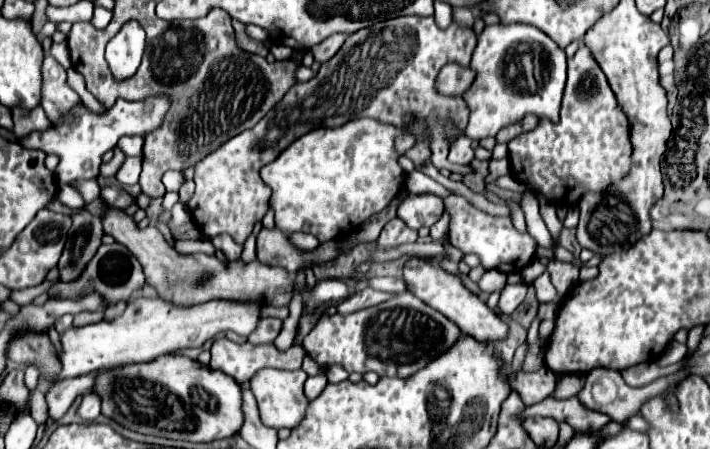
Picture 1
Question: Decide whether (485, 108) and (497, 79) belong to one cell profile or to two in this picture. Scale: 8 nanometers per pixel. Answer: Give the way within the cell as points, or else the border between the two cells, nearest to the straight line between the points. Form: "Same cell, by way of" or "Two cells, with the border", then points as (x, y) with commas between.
Same cell, by way of (490, 94)

